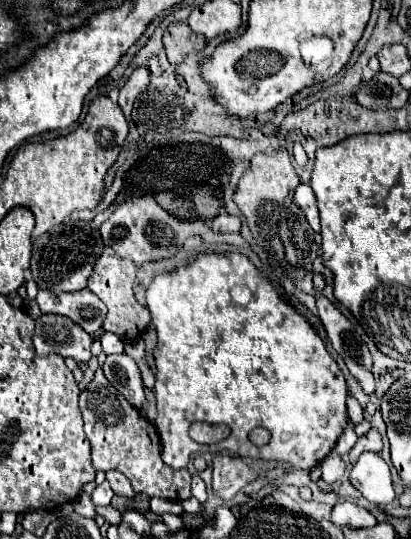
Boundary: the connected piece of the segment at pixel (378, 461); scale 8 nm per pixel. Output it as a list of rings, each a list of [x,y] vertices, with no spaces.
[[[362,453],[350,471],[350,483],[362,493],[364,499],[376,505],[394,501],[394,487],[390,467],[378,453]]]

